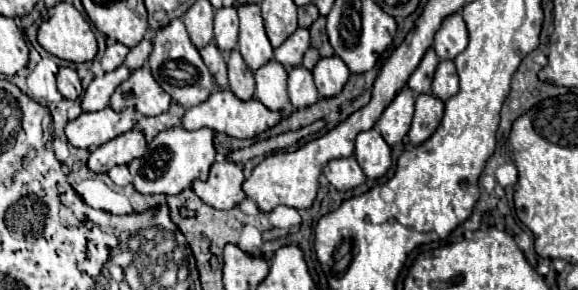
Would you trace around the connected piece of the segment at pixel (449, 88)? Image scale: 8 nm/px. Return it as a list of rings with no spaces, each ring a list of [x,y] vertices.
[[[441,61],[437,71],[435,71],[435,77],[433,77],[431,95],[441,99],[441,101],[447,101],[449,97],[457,95],[457,91],[459,91],[459,79],[457,79],[455,63],[453,61]]]

